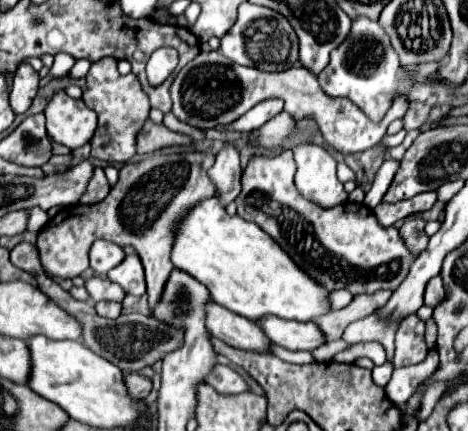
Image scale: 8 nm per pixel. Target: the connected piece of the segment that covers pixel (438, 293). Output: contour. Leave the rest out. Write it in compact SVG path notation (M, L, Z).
M434 276L434 280L430 280L426 284L426 292L424 292L424 304L428 306L436 306L438 302L442 302L446 296L444 292L444 286L442 286L442 278L440 276Z

